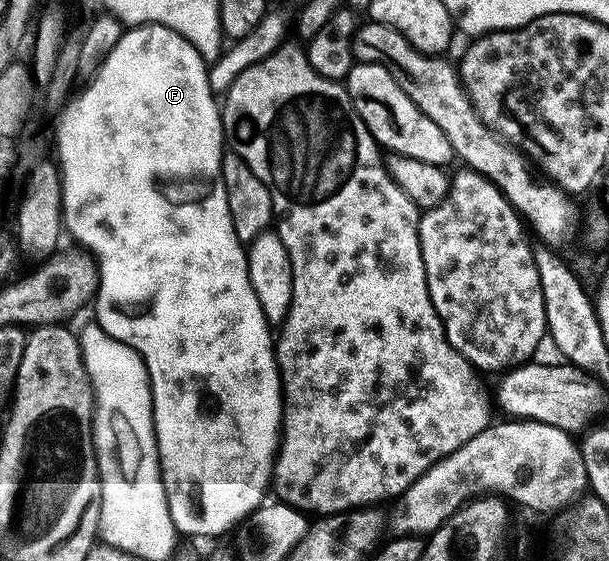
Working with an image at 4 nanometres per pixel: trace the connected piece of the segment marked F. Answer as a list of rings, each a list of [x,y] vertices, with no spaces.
[[[144,23],[131,26],[129,29],[123,30],[122,36],[116,41],[115,47],[112,48],[111,51],[107,53],[105,59],[98,64],[97,70],[94,71],[90,79],[92,80],[91,83],[88,84],[75,99],[70,97],[65,100],[64,106],[61,108],[62,127],[60,128],[59,125],[54,124],[56,133],[52,136],[53,142],[58,142],[58,159],[56,158],[56,166],[61,178],[61,220],[65,230],[67,232],[70,230],[71,233],[87,247],[85,250],[96,260],[97,278],[100,280],[96,287],[96,303],[98,299],[96,322],[112,337],[116,337],[116,341],[120,341],[138,352],[138,354],[142,356],[142,360],[146,363],[146,371],[150,375],[150,392],[154,398],[154,437],[158,440],[158,462],[162,465],[162,484],[166,490],[166,500],[170,506],[170,516],[172,517],[174,526],[181,534],[183,531],[186,535],[222,535],[229,527],[236,526],[246,514],[247,518],[247,516],[263,506],[264,500],[267,498],[267,496],[265,497],[266,491],[268,495],[268,488],[272,483],[274,460],[278,454],[280,432],[282,430],[282,376],[278,373],[276,339],[273,334],[270,336],[270,331],[272,331],[271,324],[266,322],[264,309],[252,289],[247,248],[238,242],[236,229],[232,225],[232,217],[228,209],[228,197],[226,196],[224,181],[221,177],[222,157],[224,154],[222,112],[220,110],[219,100],[210,89],[207,72],[207,60],[203,59],[202,55],[195,49],[193,43],[189,43],[180,33],[176,33],[172,29],[168,29],[159,23]]]

